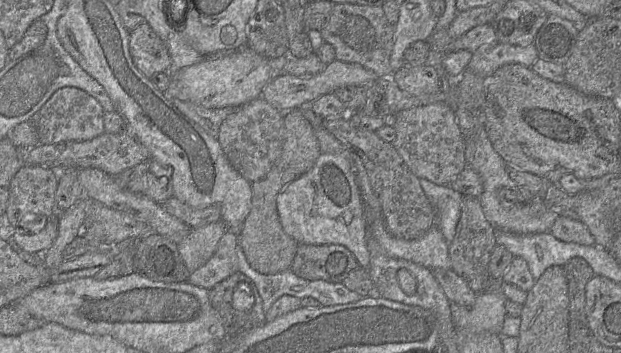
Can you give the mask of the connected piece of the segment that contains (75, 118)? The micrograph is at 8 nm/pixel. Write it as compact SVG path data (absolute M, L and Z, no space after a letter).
M76 87L57 90L31 119L34 119L40 144L43 145L87 141L105 132L102 105L87 92Z

